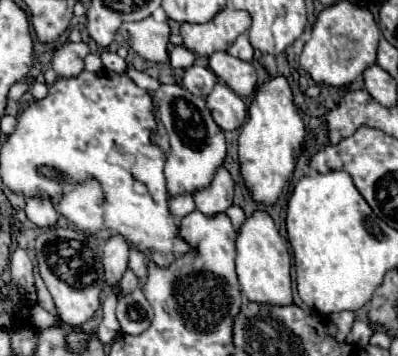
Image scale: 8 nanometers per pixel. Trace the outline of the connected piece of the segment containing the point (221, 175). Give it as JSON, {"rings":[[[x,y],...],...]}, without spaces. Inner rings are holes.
{"rings":[[[223,165],[217,167],[213,183],[209,187],[203,187],[201,191],[195,191],[193,199],[197,209],[203,211],[205,215],[225,211],[233,203],[233,179],[229,171]]]}

